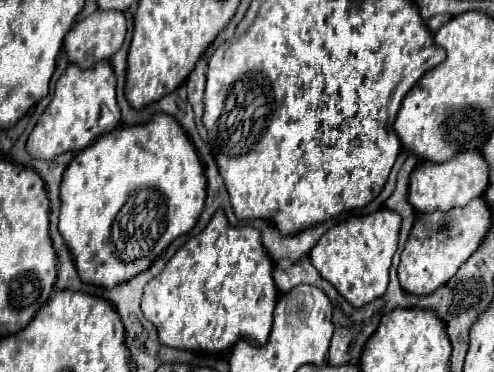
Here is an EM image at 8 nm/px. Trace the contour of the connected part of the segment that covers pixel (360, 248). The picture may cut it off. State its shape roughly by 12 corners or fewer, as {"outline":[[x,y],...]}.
{"outline":[[401,216],[335,224],[309,260],[349,304],[387,290]]}

